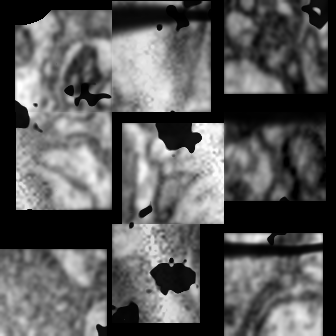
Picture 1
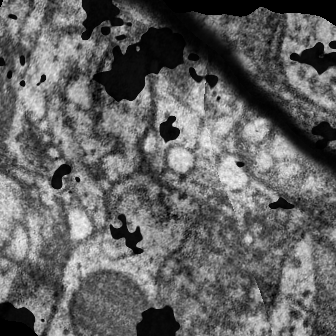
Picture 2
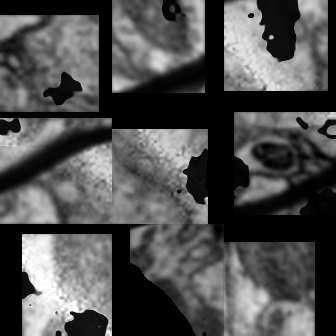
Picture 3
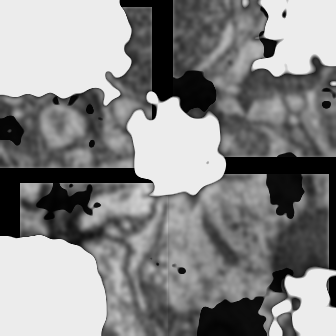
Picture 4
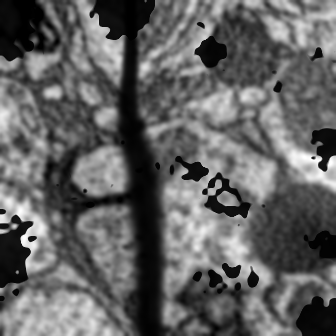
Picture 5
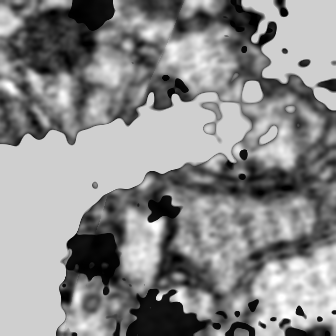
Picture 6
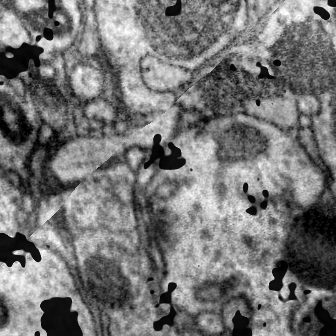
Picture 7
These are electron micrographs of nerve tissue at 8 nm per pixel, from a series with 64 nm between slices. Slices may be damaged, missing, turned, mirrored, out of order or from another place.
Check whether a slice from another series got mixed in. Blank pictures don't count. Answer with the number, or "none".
2

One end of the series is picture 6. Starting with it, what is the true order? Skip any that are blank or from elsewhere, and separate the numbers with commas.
6, 3, 1, 5, 7, 4

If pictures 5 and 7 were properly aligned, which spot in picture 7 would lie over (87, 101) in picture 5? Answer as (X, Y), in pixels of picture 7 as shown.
(80, 90)

